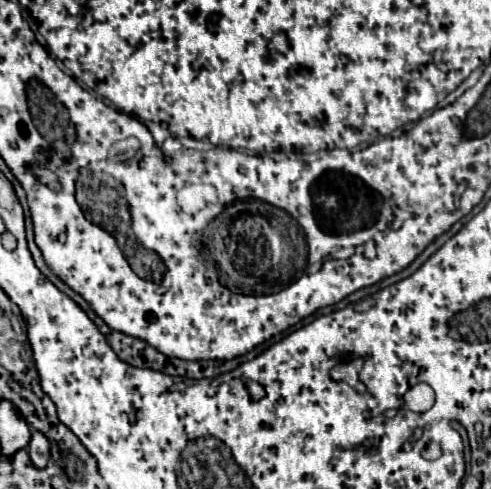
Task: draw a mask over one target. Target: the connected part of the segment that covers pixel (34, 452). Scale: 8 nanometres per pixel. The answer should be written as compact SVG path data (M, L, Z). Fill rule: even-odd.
M34 432L32 434L32 440L28 444L28 454L30 454L30 460L36 468L44 468L48 458L50 458L50 442L48 438L42 434L42 432Z

